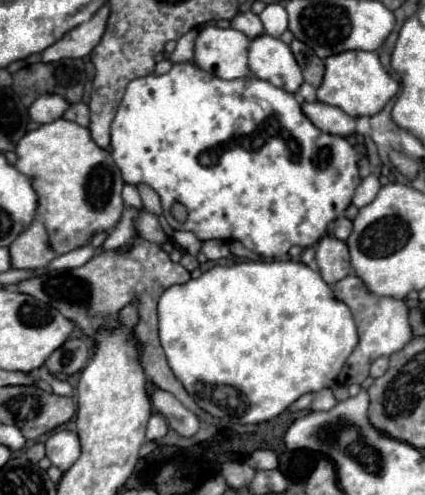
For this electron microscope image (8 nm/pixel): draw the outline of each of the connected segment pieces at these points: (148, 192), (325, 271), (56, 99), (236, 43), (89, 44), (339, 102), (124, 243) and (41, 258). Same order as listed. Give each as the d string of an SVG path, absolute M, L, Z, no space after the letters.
M144 183L136 185L136 189L138 189L140 197L142 197L144 209L146 209L146 211L150 211L150 213L154 213L154 215L160 215L160 213L162 213L162 205L160 205L160 197L156 195L156 191L154 191L152 187L144 185Z
M322 237L316 245L316 263L320 275L328 285L334 285L338 279L344 279L350 273L350 255L344 241L336 237Z
M42 95L30 105L28 115L36 123L52 123L54 119L60 119L64 115L68 105L70 103L60 95Z
M206 25L194 43L194 63L222 79L246 77L250 75L248 45L250 39L236 29Z
M108 5L100 7L94 17L78 27L74 27L72 31L68 31L60 41L56 41L54 45L50 45L44 53L42 53L42 61L50 63L50 61L60 61L60 59L78 59L78 57L86 57L102 39L104 35L104 27L108 21Z
M342 51L342 55L330 55L330 59L324 59L324 65L324 79L316 91L318 101L340 107L352 117L376 115L398 91L398 83L386 73L374 51Z
M124 209L124 215L122 215L118 227L108 235L108 239L104 243L106 251L124 249L134 241L134 237L136 237L136 231L134 231L136 215L138 215L138 209Z
M36 217L18 239L10 245L10 261L14 269L44 269L56 257L48 243L48 233Z

